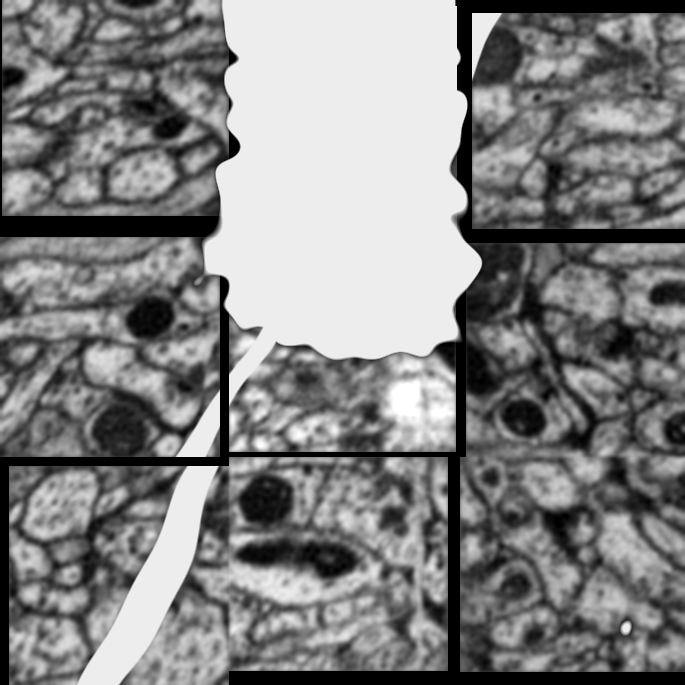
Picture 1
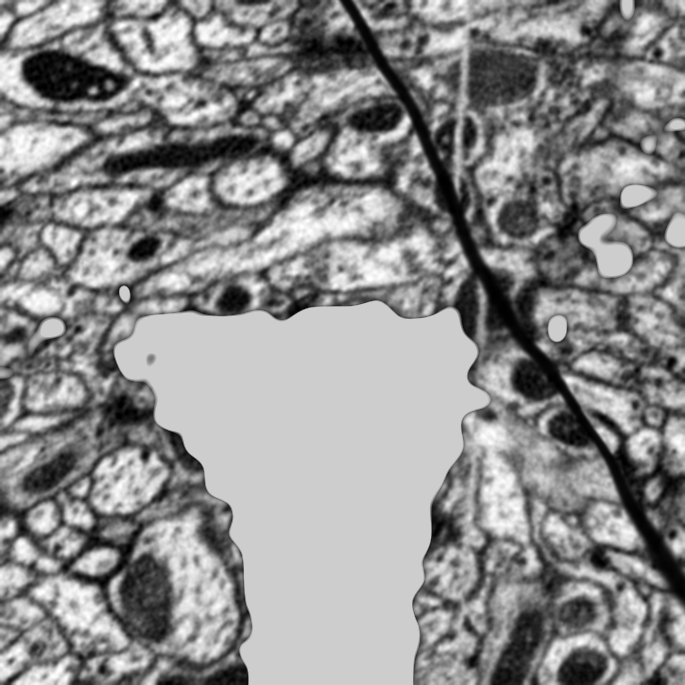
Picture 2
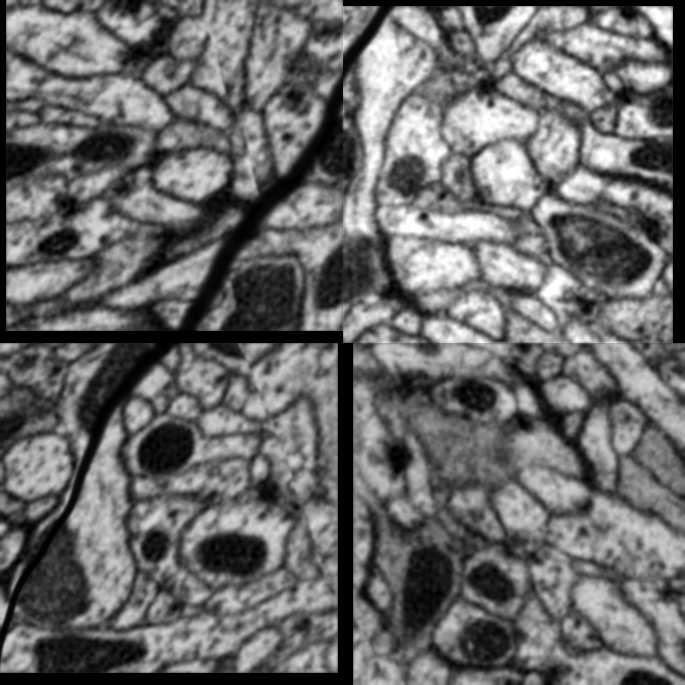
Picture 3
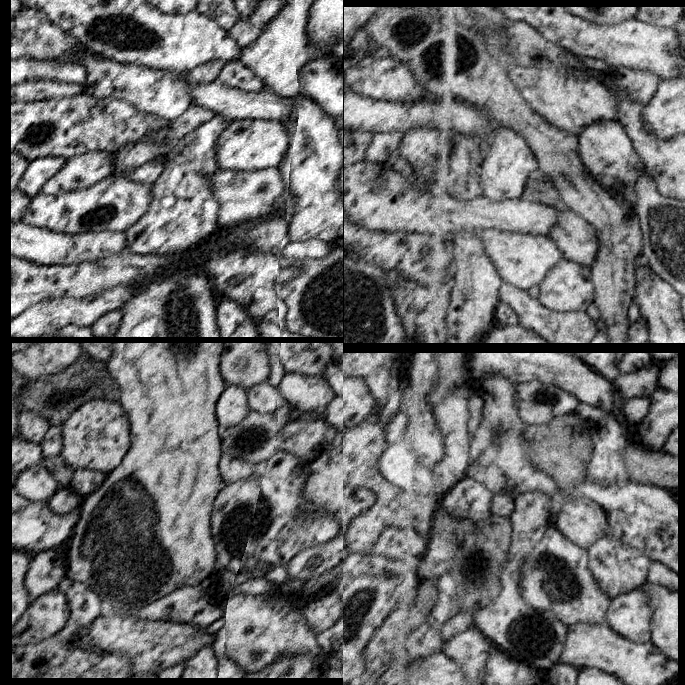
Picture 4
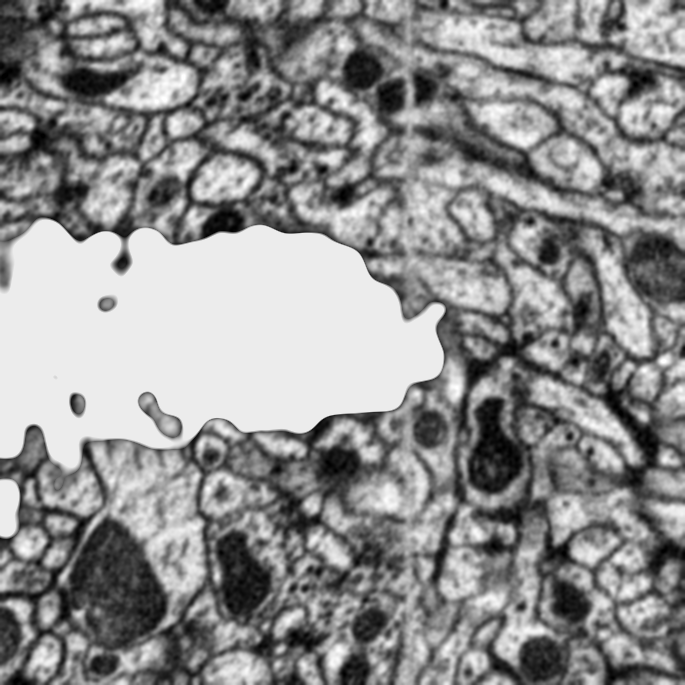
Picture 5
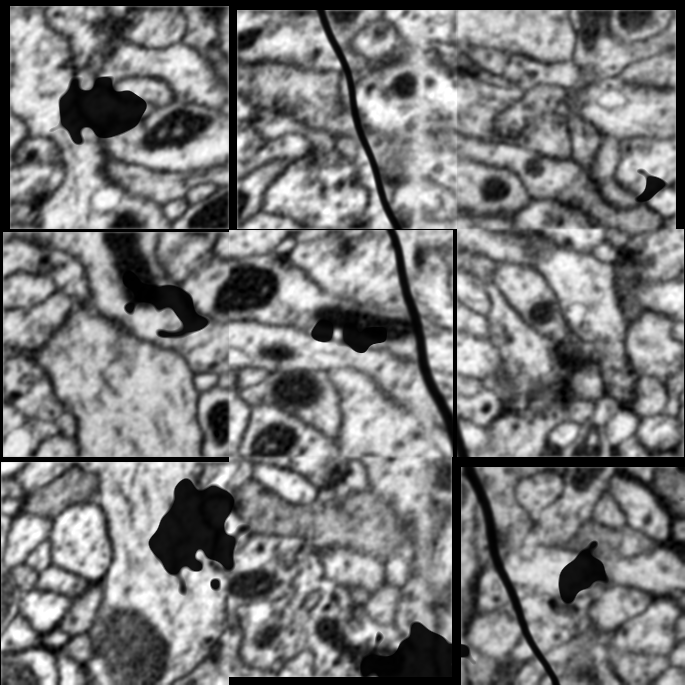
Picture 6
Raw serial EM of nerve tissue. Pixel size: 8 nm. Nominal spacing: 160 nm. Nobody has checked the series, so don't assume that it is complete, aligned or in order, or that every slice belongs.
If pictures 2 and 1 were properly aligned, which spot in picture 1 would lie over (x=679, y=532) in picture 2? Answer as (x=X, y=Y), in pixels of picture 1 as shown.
(x=671, y=474)

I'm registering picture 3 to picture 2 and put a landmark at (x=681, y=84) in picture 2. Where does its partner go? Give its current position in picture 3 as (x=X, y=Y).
(x=562, y=40)

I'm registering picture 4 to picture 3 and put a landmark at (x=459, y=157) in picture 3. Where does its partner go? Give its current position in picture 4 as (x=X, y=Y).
(x=559, y=147)

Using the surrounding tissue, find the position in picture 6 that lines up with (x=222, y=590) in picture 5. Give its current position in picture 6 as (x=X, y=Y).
(x=234, y=634)

